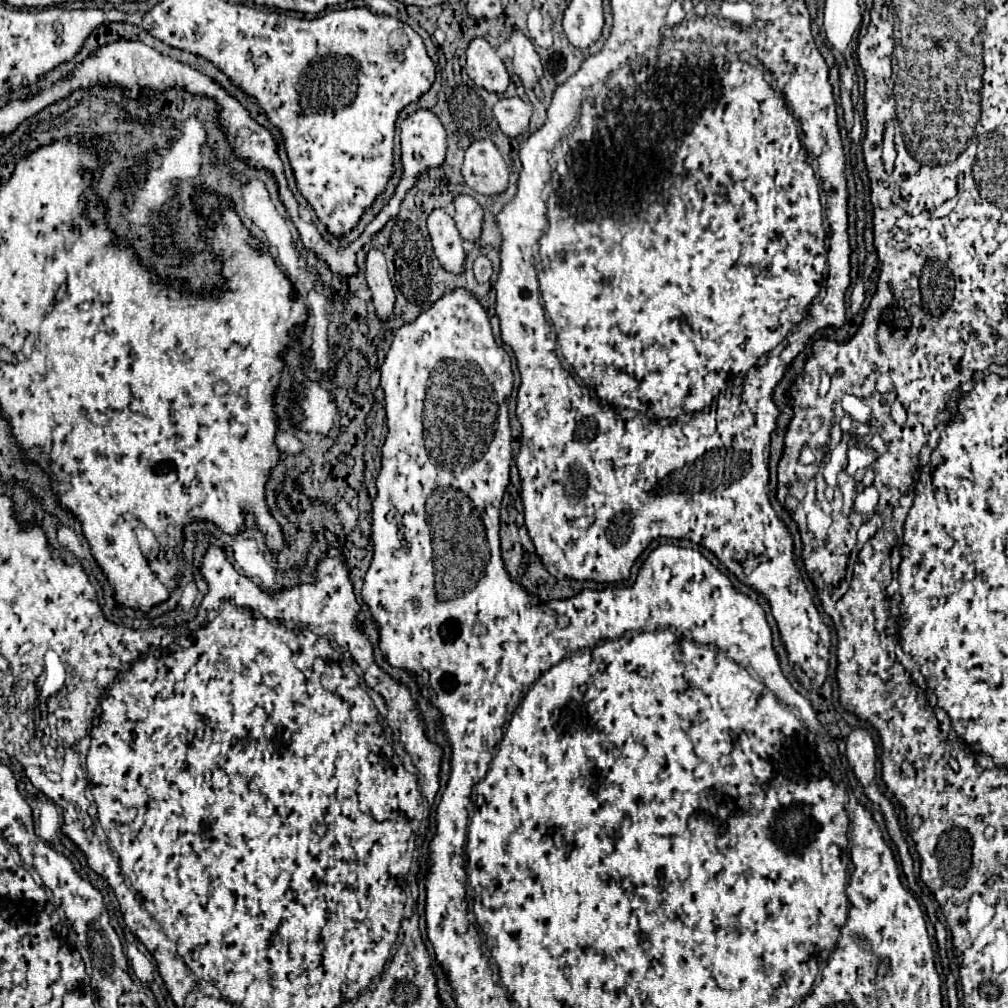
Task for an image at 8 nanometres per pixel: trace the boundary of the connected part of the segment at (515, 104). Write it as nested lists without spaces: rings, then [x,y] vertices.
[[[517,96],[515,98],[501,98],[495,104],[493,114],[495,114],[495,118],[499,122],[499,128],[505,136],[519,138],[527,132],[531,110],[521,98],[517,98]]]

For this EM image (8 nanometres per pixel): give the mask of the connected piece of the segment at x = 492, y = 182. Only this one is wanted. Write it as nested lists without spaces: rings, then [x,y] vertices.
[[[477,140],[465,152],[463,178],[479,194],[495,196],[507,190],[507,164],[491,140]]]

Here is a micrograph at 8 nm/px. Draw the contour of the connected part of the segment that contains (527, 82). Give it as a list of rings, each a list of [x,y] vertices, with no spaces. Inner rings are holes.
[[[513,32],[509,42],[515,50],[515,56],[513,56],[515,74],[519,76],[519,80],[523,82],[525,88],[535,88],[539,78],[543,76],[541,58],[539,58],[535,46],[531,44],[531,40],[523,32]]]

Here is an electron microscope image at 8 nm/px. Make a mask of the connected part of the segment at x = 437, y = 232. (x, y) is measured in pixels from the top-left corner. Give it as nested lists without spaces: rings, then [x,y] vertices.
[[[437,208],[429,214],[427,228],[431,234],[433,250],[435,250],[439,264],[447,272],[461,274],[465,270],[465,250],[463,250],[461,236],[457,232],[453,218],[445,210]]]

